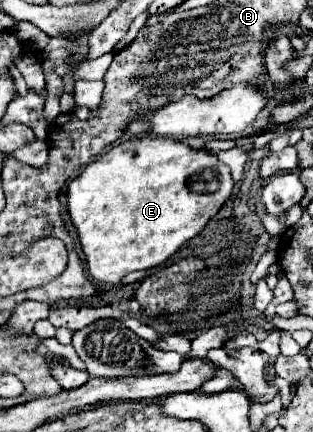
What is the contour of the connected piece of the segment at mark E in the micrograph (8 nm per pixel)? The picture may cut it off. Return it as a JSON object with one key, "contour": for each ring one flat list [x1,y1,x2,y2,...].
{"contour":[[133,137,115,145,103,157,89,163,65,191,67,211,77,231,91,279,105,285,117,285,131,271,161,265,207,225,207,221,231,197,233,185,227,165,219,163,215,155,203,149,191,149,181,141]]}

